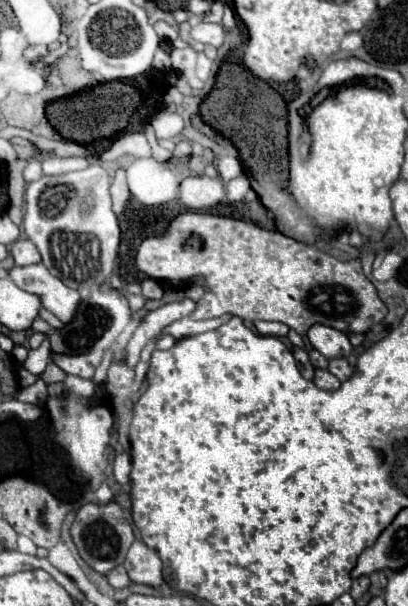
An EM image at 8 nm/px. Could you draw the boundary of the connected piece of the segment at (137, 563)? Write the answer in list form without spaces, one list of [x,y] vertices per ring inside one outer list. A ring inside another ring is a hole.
[[[135,540],[133,546],[129,548],[125,568],[127,568],[131,582],[147,584],[153,588],[163,584],[163,564],[157,552],[145,546],[141,540]]]

